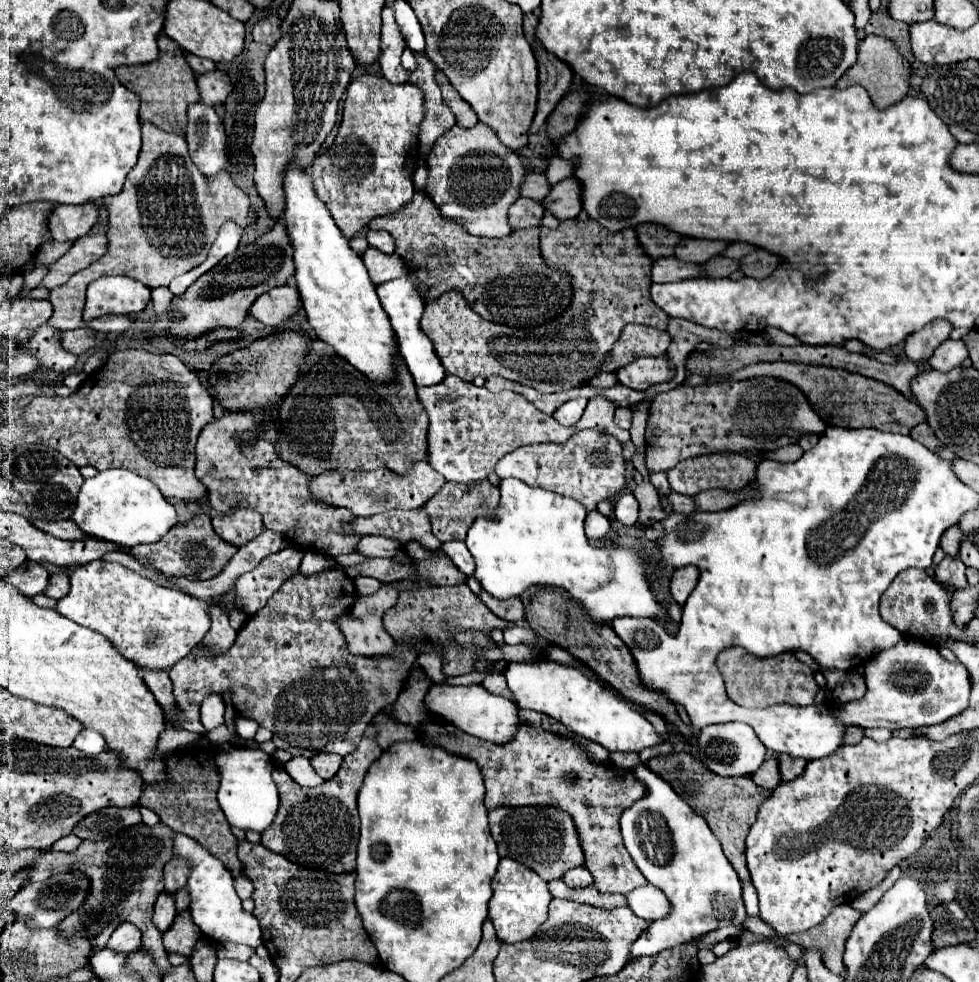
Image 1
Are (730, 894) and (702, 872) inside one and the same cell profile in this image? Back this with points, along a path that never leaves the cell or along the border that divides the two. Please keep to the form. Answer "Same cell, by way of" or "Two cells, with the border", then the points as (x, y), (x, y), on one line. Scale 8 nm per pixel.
Same cell, by way of (730, 893)

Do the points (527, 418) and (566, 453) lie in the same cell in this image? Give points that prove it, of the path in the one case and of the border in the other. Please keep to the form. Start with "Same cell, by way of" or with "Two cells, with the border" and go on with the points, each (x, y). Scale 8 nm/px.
Two cells, with the border (495, 472), (496, 463), (502, 457), (512, 453), (512, 451), (526, 445), (540, 443), (554, 442), (562, 444), (573, 434), (576, 434), (577, 430)

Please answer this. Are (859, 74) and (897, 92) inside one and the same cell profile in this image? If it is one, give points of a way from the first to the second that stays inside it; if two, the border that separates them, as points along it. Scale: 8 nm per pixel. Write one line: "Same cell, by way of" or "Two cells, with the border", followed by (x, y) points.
Same cell, by way of (881, 75)

